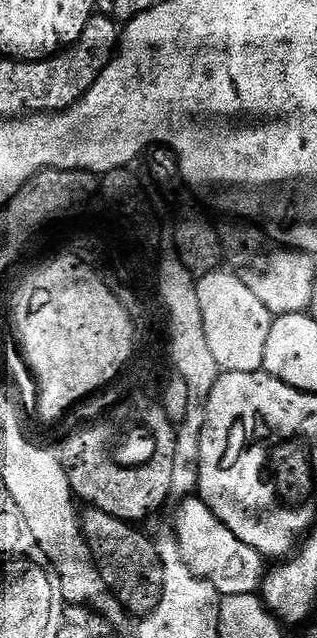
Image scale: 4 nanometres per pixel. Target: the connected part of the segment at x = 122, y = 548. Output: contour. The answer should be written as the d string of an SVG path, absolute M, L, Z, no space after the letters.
M88 507L86 511L81 516L83 536L91 547L103 581L128 613L135 615L136 612L139 618L146 616L157 606L163 593L163 560L157 554L155 540L138 532L134 523L118 520L113 514L105 514L105 510Z

